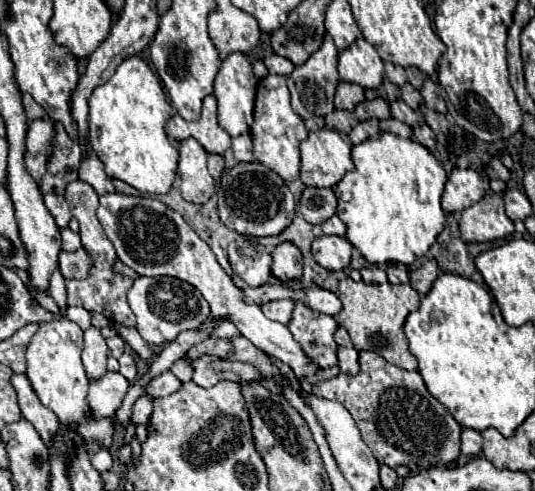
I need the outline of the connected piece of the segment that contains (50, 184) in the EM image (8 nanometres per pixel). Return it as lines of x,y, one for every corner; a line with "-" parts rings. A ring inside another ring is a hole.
55,122
55,152
47,164
47,172
39,184
43,194
63,194
65,186
77,180
77,168
85,146
73,142
61,124

